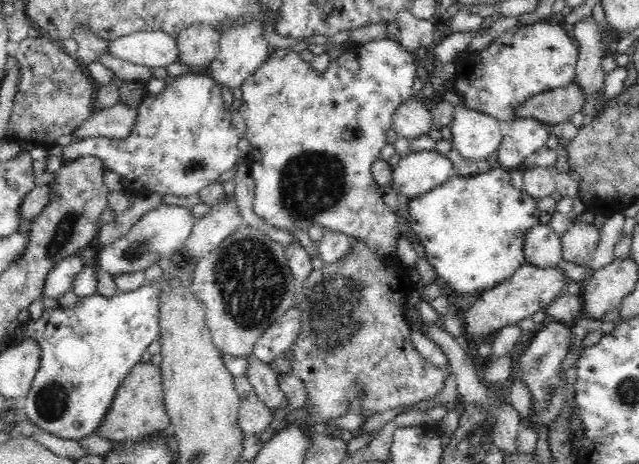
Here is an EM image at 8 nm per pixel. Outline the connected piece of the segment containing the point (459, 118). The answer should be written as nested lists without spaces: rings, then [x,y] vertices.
[[[457,101],[450,129],[454,150],[467,160],[487,160],[504,137],[496,118]]]

